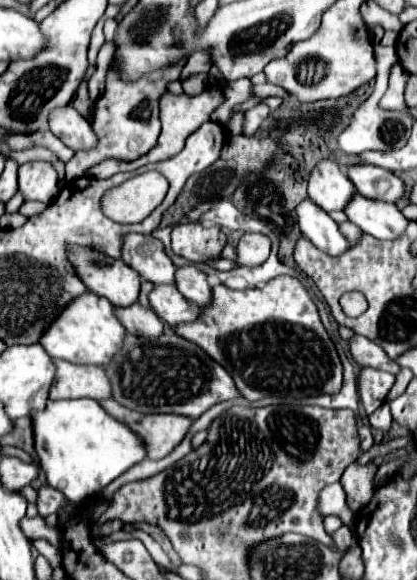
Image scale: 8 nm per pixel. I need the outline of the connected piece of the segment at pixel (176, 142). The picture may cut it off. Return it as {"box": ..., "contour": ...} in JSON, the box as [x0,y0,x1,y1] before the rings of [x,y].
{"box":[88,84,224,178],"contour":[[[210,84],[206,86],[204,92],[196,94],[196,96],[188,96],[188,94],[172,94],[172,92],[164,92],[164,96],[160,96],[160,122],[162,122],[162,132],[160,132],[160,138],[158,138],[158,144],[146,152],[144,156],[132,160],[132,162],[126,162],[126,160],[116,160],[116,158],[110,158],[110,160],[104,160],[100,162],[98,166],[94,168],[88,168],[88,176],[92,178],[110,178],[118,172],[130,172],[130,170],[138,170],[140,166],[148,164],[148,162],[160,162],[160,160],[168,160],[170,156],[178,154],[182,148],[184,148],[184,140],[188,138],[188,134],[192,134],[196,128],[200,128],[204,122],[210,120],[210,114],[224,102],[224,92],[220,88],[212,88]]]}

